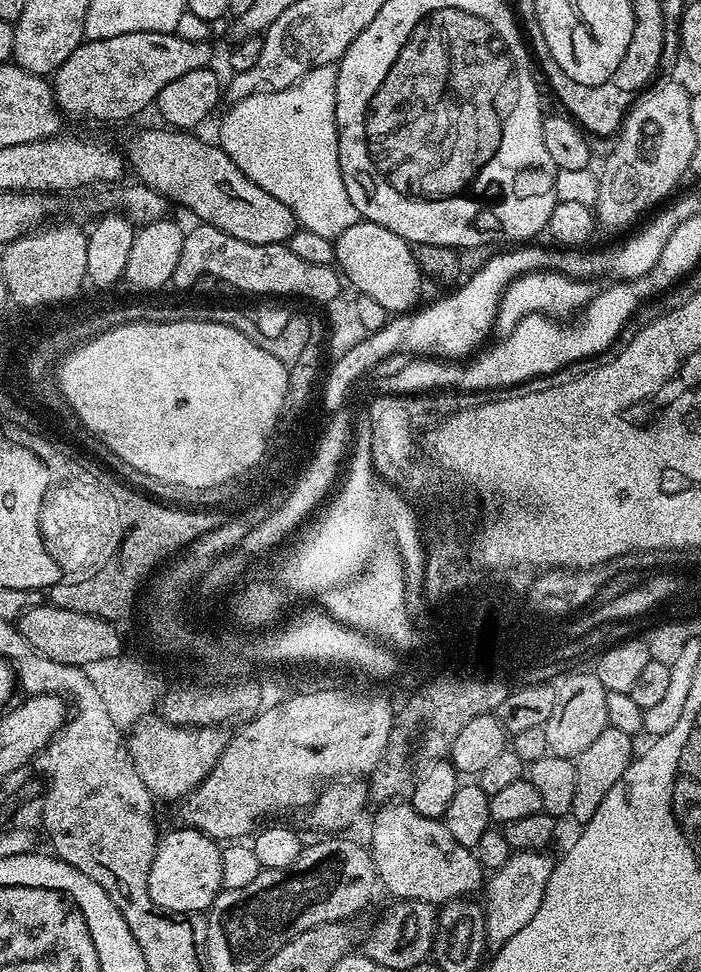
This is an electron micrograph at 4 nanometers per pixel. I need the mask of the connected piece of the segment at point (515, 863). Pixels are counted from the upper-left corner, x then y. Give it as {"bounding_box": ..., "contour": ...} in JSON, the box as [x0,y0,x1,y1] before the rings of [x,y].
{"bounding_box":[484,851,553,946],"contour":[[[517,851],[511,854],[506,863],[495,869],[485,881],[484,894],[484,932],[492,946],[504,944],[523,926],[534,918],[541,905],[546,883],[552,873],[553,859],[541,851]]]}

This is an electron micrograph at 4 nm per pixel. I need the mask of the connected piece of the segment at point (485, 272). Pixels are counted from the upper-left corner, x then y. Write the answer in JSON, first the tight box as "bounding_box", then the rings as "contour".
{"bounding_box":[334,242,548,386],"contour":[[[525,242],[507,250],[493,251],[496,253],[493,256],[491,253],[485,259],[478,274],[444,294],[448,296],[426,305],[425,308],[420,306],[415,311],[393,315],[386,322],[386,326],[382,326],[382,330],[367,333],[340,358],[340,369],[334,374],[334,378],[341,382],[342,386],[348,386],[355,380],[362,379],[371,368],[378,367],[383,360],[388,360],[399,352],[405,352],[405,357],[408,358],[443,358],[451,361],[475,353],[485,343],[483,340],[487,338],[488,331],[489,334],[493,331],[499,302],[507,287],[519,276],[544,271],[542,265],[532,264],[532,252],[539,249],[540,256],[548,260],[548,246],[541,246],[536,242]]]}

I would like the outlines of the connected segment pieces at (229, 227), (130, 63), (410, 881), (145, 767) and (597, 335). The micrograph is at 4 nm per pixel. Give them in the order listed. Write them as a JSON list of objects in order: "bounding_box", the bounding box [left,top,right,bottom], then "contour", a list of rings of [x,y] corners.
[{"bounding_box":[126,126,296,244],"contour":[[[168,126],[160,128],[144,128],[136,132],[128,140],[128,152],[126,160],[136,171],[135,179],[144,184],[147,188],[158,190],[160,194],[167,197],[170,202],[181,204],[189,208],[201,224],[209,224],[226,234],[230,238],[242,238],[242,242],[254,242],[255,244],[284,244],[296,233],[296,216],[274,194],[266,194],[262,186],[250,182],[238,166],[234,166],[232,159],[224,152],[219,143],[207,144],[199,140],[196,134],[188,130],[173,130]]]},{"bounding_box":[52,31,212,122],"contour":[[[135,31],[134,34],[120,34],[113,38],[86,40],[77,47],[66,62],[53,73],[52,85],[56,107],[63,115],[78,118],[92,118],[106,122],[116,122],[134,117],[155,103],[162,87],[191,70],[211,65],[212,48],[209,41],[188,41],[175,33]]]},{"bounding_box":[370,802,485,904],"contour":[[[388,802],[378,811],[372,820],[372,844],[370,855],[376,868],[377,879],[382,888],[386,888],[395,899],[420,900],[424,903],[444,904],[477,892],[483,887],[485,873],[475,853],[461,843],[455,843],[447,830],[443,819],[426,818],[418,814],[409,803]]]},{"bounding_box":[126,718,230,802],"contour":[[[147,718],[131,729],[132,737],[130,735],[127,737],[126,747],[132,757],[132,764],[153,797],[157,801],[176,800],[175,802],[180,802],[208,777],[210,770],[214,770],[222,750],[230,739],[229,733],[226,734],[223,730],[224,728],[220,726],[184,727],[173,723],[171,719]]]},{"bounding_box":[470,295,649,394],"contour":[[[593,295],[579,313],[580,324],[562,324],[566,322],[543,314],[522,317],[513,332],[499,341],[501,344],[477,351],[470,358],[470,366],[476,370],[476,386],[480,386],[480,394],[490,393],[491,388],[508,388],[535,376],[548,376],[587,356],[596,358],[607,353],[619,338],[620,331],[627,326],[628,319],[649,303],[645,296],[620,296],[620,308],[602,308],[600,302],[604,300],[608,304],[610,296],[597,298]]]}]

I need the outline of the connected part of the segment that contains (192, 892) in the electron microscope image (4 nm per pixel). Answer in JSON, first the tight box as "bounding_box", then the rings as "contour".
{"bounding_box":[148,827,222,914],"contour":[[[179,827],[159,837],[154,862],[148,868],[150,898],[164,912],[204,914],[222,890],[221,845],[197,828]]]}

